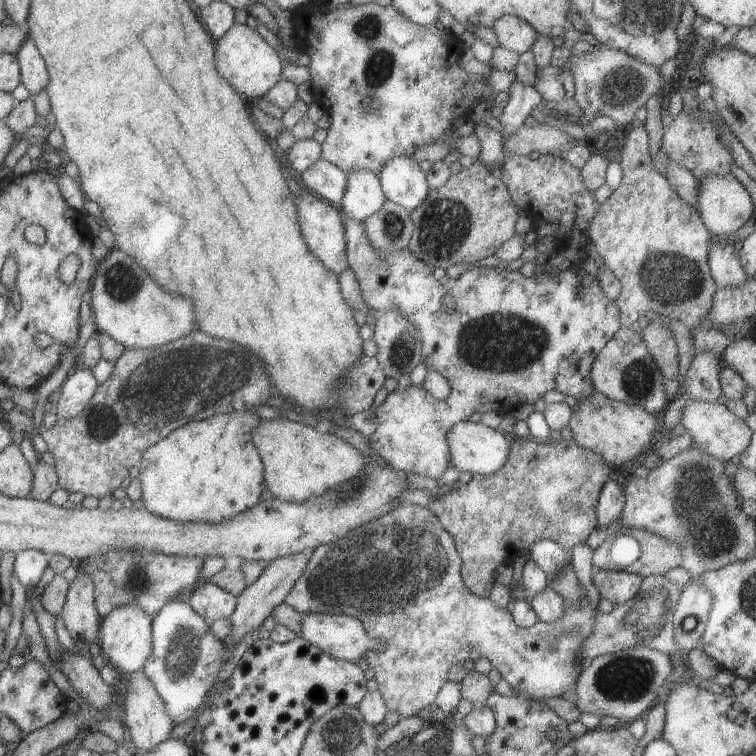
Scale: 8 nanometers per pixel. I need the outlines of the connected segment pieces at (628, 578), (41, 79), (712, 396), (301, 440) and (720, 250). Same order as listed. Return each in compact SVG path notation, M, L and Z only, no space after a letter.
M594 567L593 582L601 595L600 600L620 605L639 594L643 577L627 570L606 571Z
M30 36L16 56L21 69L21 84L28 90L30 96L45 90L50 82L48 68Z
M716 350L696 352L688 373L681 379L680 389L690 399L713 402L723 395L719 378L720 358L721 354Z
M287 418L266 420L251 433L251 440L261 457L264 466L264 479L267 489L276 496L276 499L287 501L288 503L302 503L306 500L321 496L323 493L336 489L339 485L353 480L359 473L369 466L369 457L364 457L348 444L335 435L335 432L325 428L311 428L298 422L292 422Z
M712 240L709 266L712 279L719 288L742 287L750 278L742 267L739 252L725 240Z

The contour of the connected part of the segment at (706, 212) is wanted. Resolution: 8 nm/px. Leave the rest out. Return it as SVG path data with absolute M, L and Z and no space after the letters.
M732 174L725 176L709 175L706 179L700 180L698 196L698 212L702 223L708 228L712 236L732 235L755 214L755 205L750 194Z

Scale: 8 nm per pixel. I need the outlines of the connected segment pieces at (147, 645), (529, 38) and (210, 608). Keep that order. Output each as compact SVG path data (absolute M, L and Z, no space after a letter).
M135 605L116 608L101 623L101 655L121 674L132 675L144 669L153 650L153 619Z
M515 15L502 16L492 28L500 46L522 55L532 49L538 32L522 18Z
M209 582L195 588L188 603L207 622L214 622L232 617L237 606L237 598Z

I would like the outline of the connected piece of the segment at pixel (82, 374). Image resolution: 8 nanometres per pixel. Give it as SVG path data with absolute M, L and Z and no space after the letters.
M84 368L74 372L61 387L57 416L70 419L81 414L94 397L98 386L99 383L90 369Z

